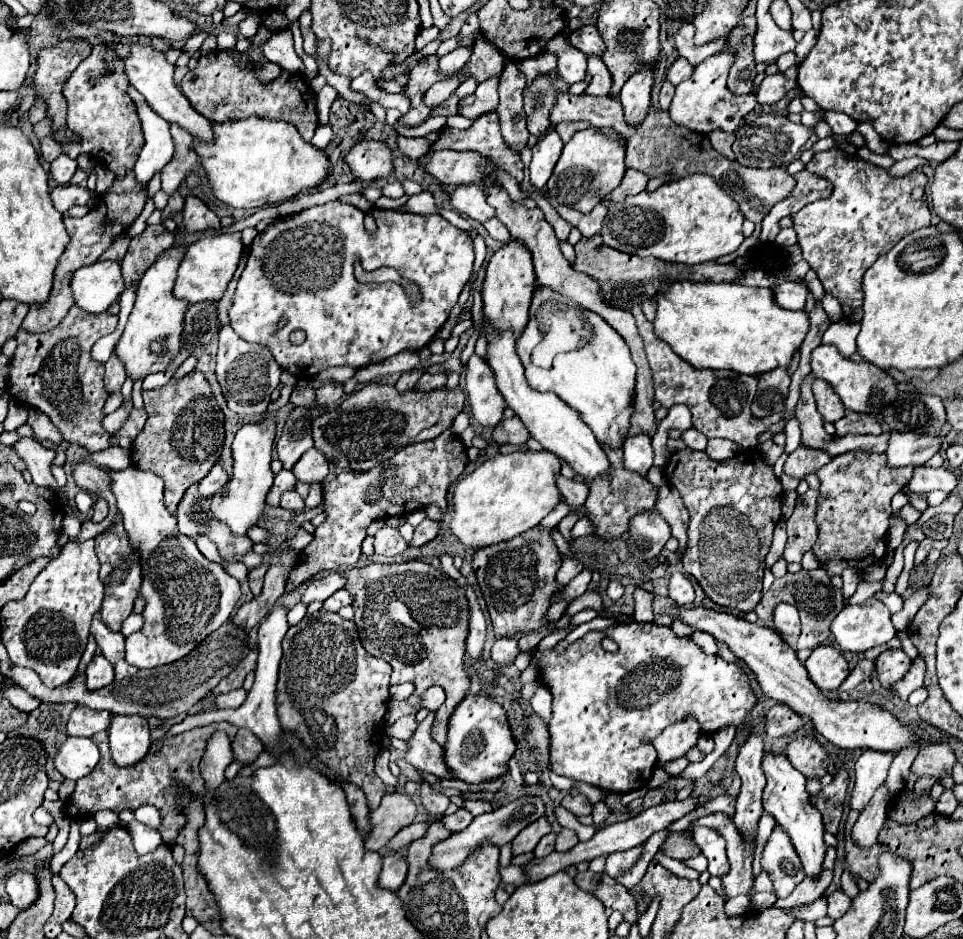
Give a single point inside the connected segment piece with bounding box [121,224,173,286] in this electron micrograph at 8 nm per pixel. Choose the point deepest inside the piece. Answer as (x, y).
(142, 250)

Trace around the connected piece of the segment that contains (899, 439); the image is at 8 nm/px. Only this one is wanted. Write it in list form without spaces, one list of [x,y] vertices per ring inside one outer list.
[[[889,430],[887,442],[887,466],[921,466],[941,450],[943,440],[935,436],[917,436],[915,432]]]

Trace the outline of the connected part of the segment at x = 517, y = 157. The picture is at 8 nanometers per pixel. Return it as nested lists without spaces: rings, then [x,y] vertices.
[[[497,112],[481,114],[473,120],[473,126],[467,130],[457,128],[443,128],[437,142],[431,146],[433,152],[437,150],[477,150],[485,156],[491,156],[493,162],[509,172],[517,182],[523,180],[523,162],[521,154],[515,152],[499,132],[499,118]]]

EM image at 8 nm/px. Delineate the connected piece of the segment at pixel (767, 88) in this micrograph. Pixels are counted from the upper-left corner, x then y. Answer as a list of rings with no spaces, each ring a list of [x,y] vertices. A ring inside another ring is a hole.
[[[773,74],[773,76],[765,76],[763,82],[761,82],[761,88],[757,92],[757,100],[759,104],[767,102],[767,104],[773,104],[773,102],[779,102],[789,88],[795,88],[795,80],[791,80],[791,84],[787,82],[787,78],[783,74]]]

